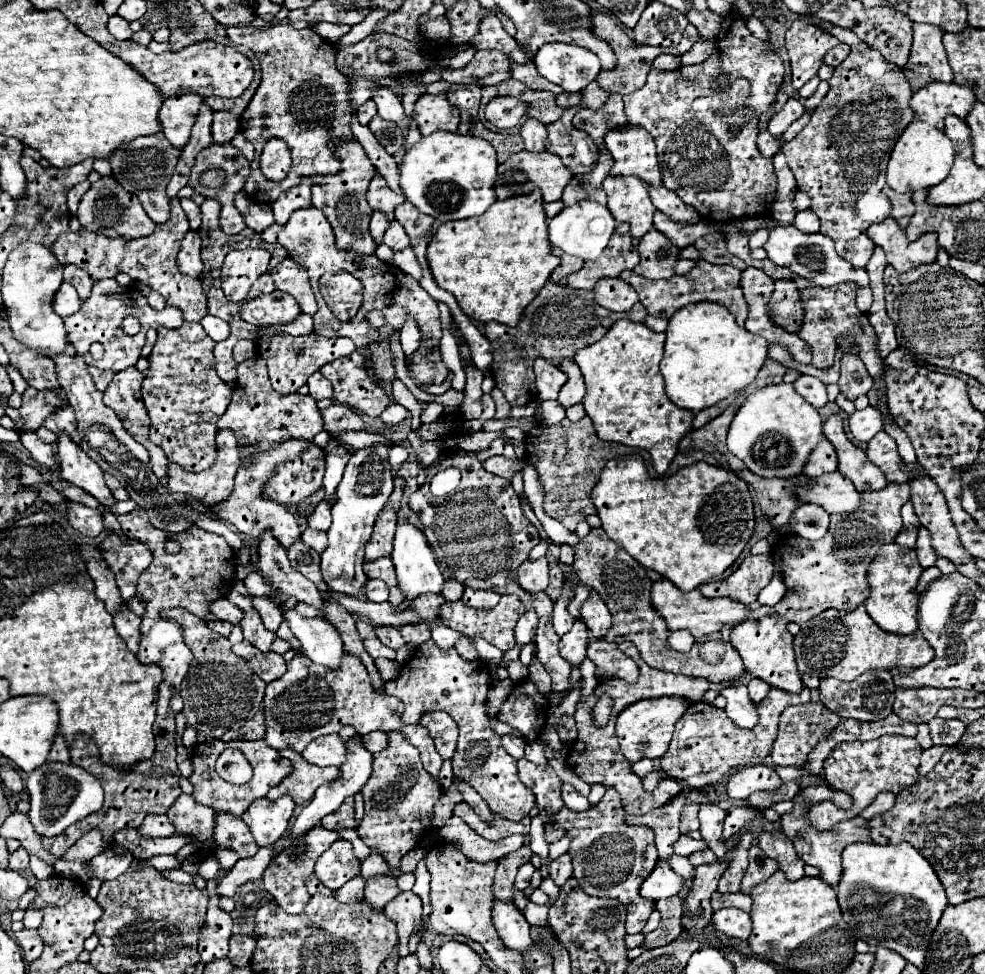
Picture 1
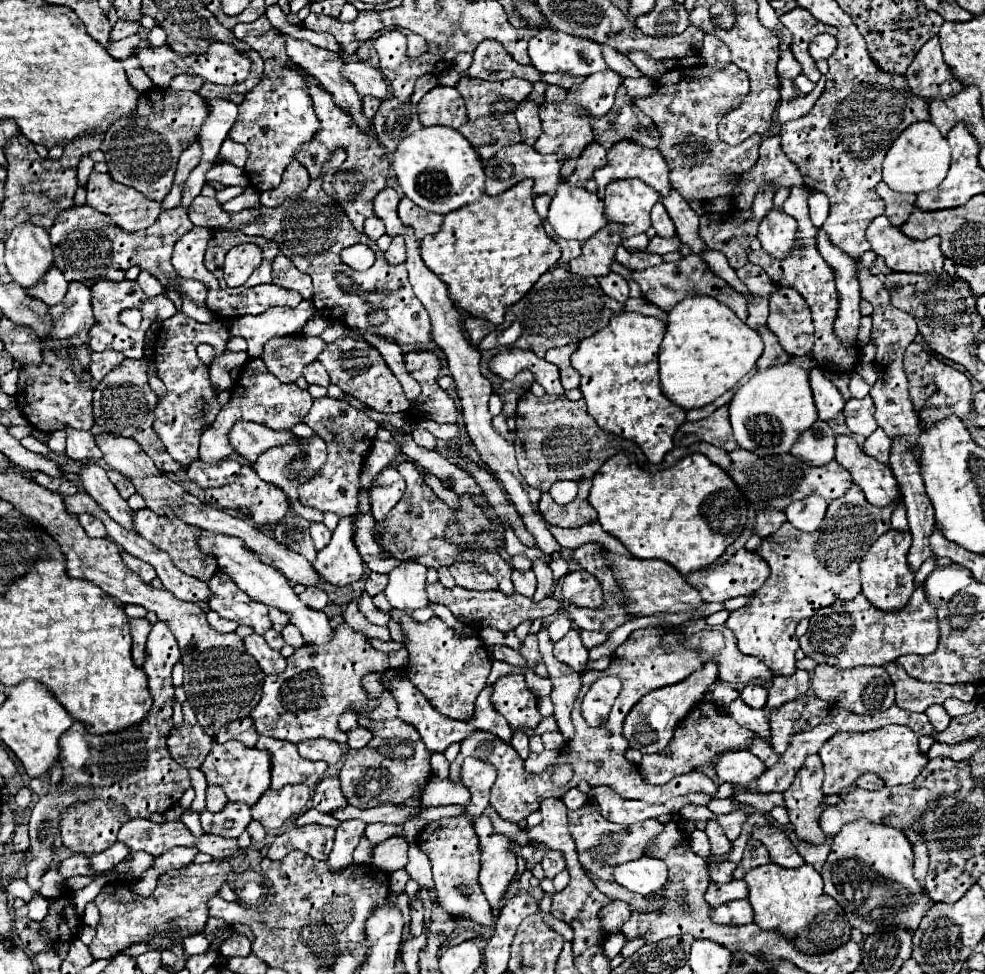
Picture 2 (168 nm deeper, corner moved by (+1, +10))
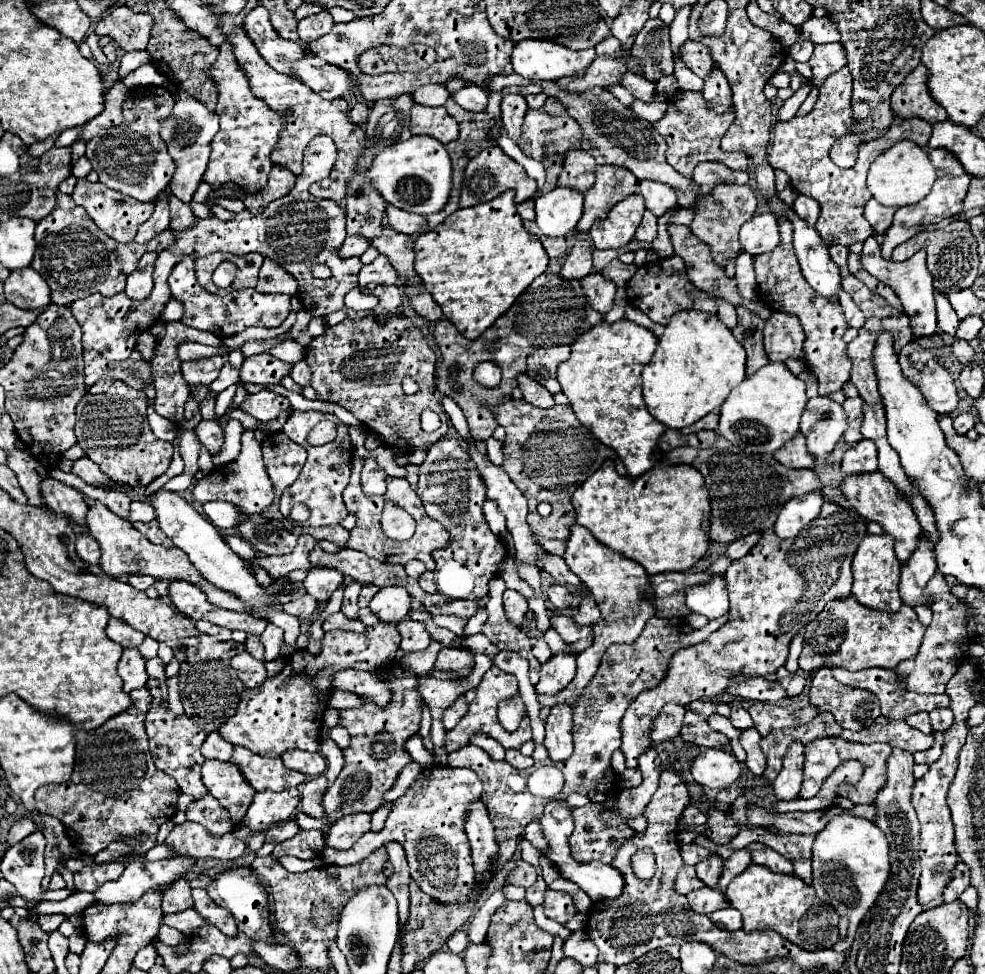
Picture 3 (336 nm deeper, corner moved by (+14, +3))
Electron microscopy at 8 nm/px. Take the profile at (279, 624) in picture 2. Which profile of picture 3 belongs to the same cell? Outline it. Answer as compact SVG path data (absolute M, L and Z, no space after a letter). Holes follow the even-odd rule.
M269 623L267 629L261 633L261 643L265 645L265 657L263 661L275 661L279 657L279 651L281 651L281 645L283 645L283 629Z

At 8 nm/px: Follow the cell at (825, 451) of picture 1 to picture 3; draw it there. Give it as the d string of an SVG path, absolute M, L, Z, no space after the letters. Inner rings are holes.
M797 433L789 443L779 447L773 457L785 465L785 467L795 467L795 469L813 469L813 457L805 451L805 437Z

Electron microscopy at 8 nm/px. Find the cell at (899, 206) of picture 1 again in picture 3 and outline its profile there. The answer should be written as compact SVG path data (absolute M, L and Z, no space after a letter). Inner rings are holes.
M871 199L865 205L865 219L871 223L871 227L873 227L875 233L885 233L891 227L893 215L895 215L895 209L885 207L885 205L877 203L875 199Z

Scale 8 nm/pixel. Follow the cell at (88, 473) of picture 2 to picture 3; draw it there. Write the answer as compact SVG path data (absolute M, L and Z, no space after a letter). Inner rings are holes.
M99 501L95 505L89 507L89 519L87 519L87 527L89 527L89 535L101 545L101 569L113 577L113 579L121 579L121 577L129 577L135 573L141 575L151 575L155 579L161 581L187 581L193 583L197 587L203 589L203 593L207 595L207 601L213 605L219 605L221 609L229 609L229 611L237 611L237 613L251 613L245 609L245 605L241 603L241 599L229 591L223 591L219 587L215 587L213 583L209 583L187 559L187 555L179 549L179 547L161 547L151 543L145 535L141 535L129 521L117 517L115 513L111 513L105 505L101 505Z

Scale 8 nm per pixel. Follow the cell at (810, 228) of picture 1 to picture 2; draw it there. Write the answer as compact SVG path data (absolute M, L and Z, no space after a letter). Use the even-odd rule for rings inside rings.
M812 192L808 198L810 206L810 218L816 228L820 228L828 216L828 198L822 192Z

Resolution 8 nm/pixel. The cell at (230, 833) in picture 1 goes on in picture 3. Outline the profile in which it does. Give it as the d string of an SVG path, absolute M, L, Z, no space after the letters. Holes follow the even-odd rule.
M149 679L147 687L151 693L151 705L149 705L149 711L145 717L145 731L149 735L149 749L151 749L153 761L163 773L171 775L177 781L177 785L181 787L183 793L189 793L195 799L199 799L201 795L207 793L205 785L201 781L201 765L205 761L205 757L201 755L201 745L207 739L209 731L201 729L195 721L191 721L189 715L185 715L185 713L177 715L167 705L163 705L163 697L161 697L157 679Z

